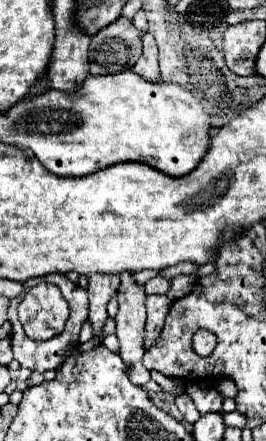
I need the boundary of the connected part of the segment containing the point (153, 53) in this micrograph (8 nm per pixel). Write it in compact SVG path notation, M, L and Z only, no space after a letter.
M151 33L143 35L143 53L139 61L133 65L133 71L147 81L155 81L155 83L161 81L159 63L157 63L157 43Z

